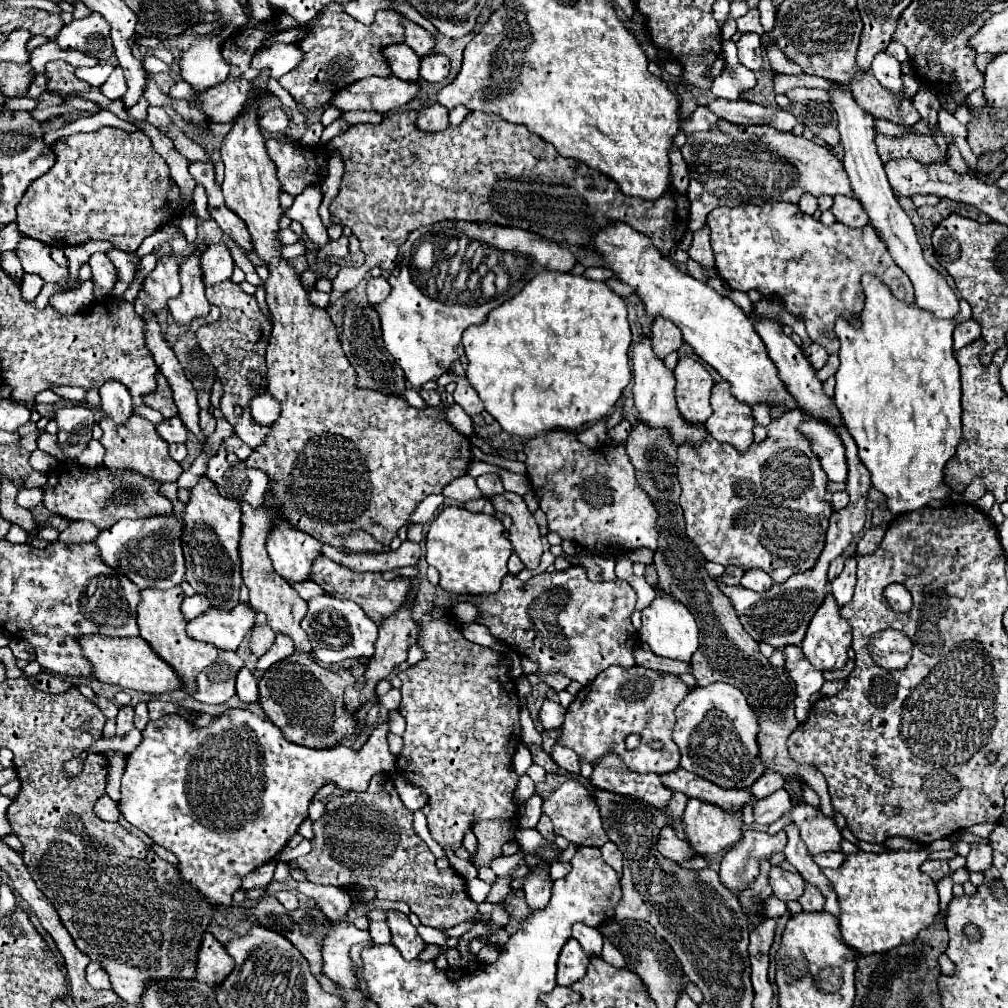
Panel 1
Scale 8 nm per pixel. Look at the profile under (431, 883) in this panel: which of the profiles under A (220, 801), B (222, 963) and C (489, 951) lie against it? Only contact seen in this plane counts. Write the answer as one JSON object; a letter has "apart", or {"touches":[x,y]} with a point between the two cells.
{"A":{"touches":[369,783]},"B":"apart","C":"apart"}

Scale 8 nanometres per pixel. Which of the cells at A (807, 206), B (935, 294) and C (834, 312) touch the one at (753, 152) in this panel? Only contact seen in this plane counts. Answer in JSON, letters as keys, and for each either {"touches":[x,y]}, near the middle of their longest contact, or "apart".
{"A":{"touches":[808,193]},"B":{"touches":[848,178]},"C":{"touches":[748,203]}}

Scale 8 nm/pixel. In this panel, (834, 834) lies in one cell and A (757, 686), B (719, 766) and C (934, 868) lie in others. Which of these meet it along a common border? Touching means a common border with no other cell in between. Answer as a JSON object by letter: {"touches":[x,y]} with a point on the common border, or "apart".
{"A":{"touches":[825,815]},"B":"apart","C":"apart"}

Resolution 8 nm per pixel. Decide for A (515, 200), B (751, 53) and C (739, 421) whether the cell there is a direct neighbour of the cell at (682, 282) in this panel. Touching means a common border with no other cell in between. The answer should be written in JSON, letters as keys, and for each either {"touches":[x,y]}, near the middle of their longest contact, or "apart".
{"A":{"touches":[635,230]},"B":"apart","C":{"touches":[735,395]}}

